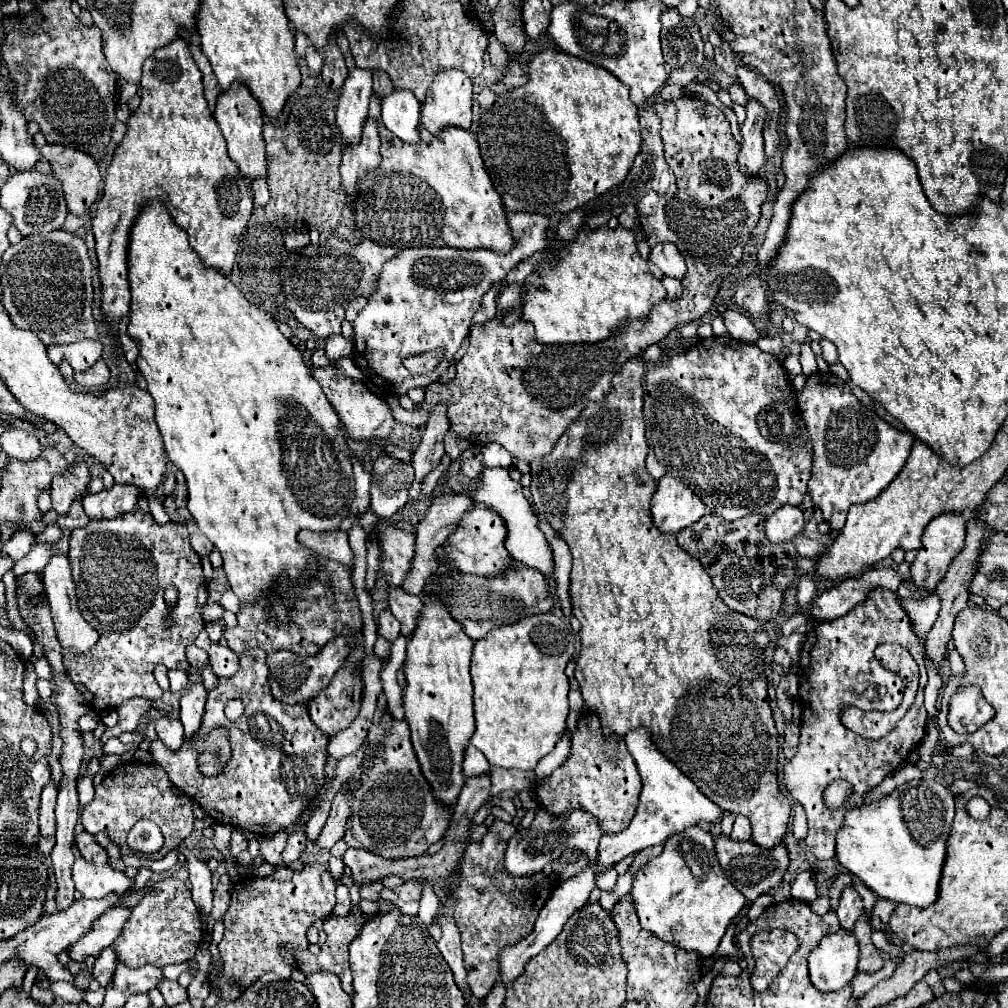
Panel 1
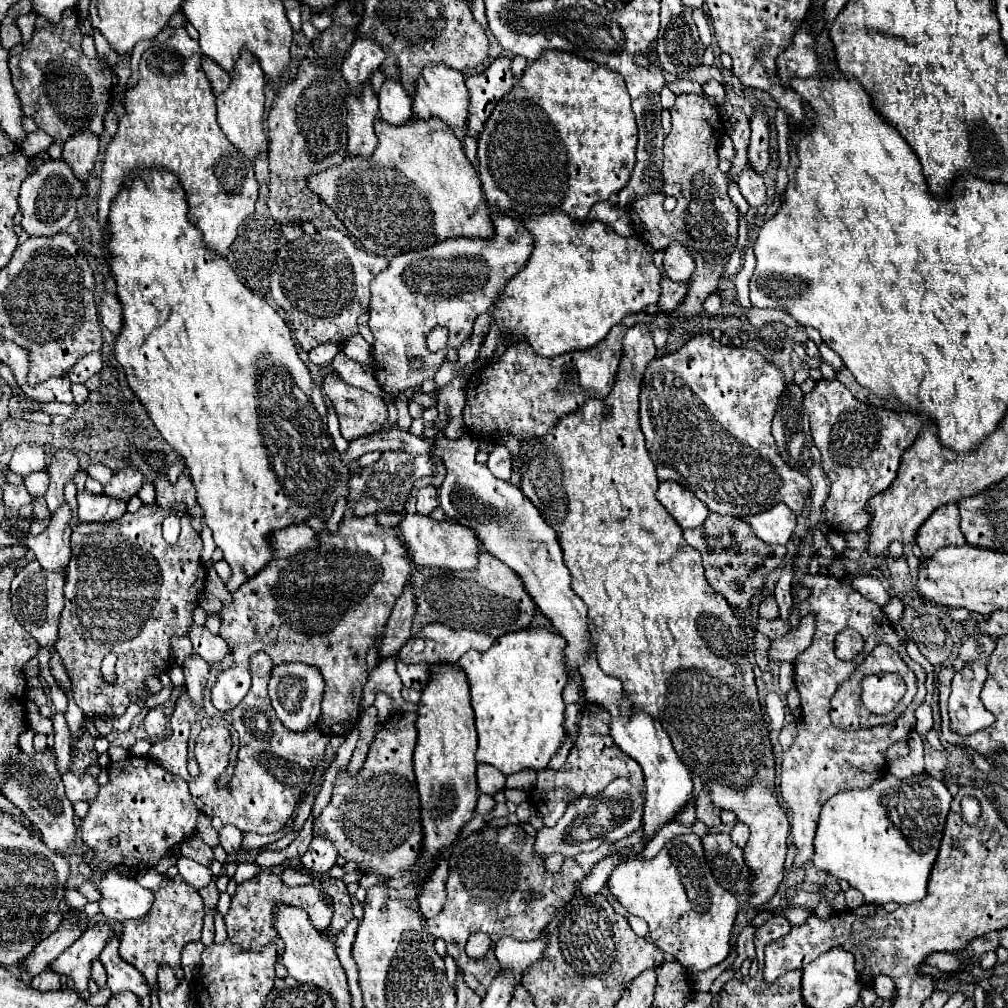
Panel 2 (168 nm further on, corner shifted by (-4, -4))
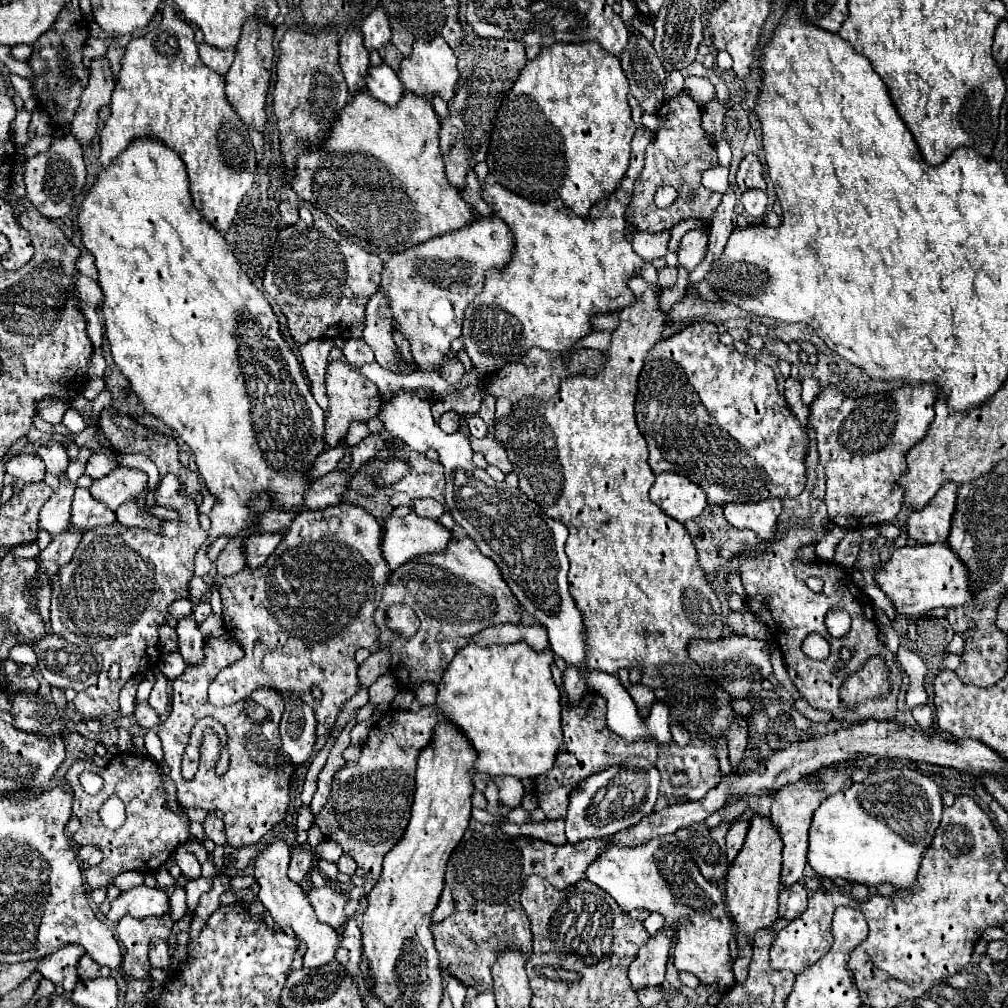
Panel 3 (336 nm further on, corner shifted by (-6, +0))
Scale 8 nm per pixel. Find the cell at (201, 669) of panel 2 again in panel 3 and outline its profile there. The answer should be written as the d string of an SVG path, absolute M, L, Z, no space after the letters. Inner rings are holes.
M192 615L180 617L176 625L178 649L186 665L198 665L204 659L204 635L198 629L198 623Z

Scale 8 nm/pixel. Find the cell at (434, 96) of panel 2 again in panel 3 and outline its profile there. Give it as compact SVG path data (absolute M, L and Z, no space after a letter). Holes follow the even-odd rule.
M434 37L432 41L414 41L412 45L412 55L404 57L400 61L400 71L398 71L398 79L402 81L404 89L420 95L420 97L432 97L432 95L440 95L444 101L448 101L454 93L454 85L458 81L458 69L456 69L456 55L454 51L448 47L448 43L442 37Z

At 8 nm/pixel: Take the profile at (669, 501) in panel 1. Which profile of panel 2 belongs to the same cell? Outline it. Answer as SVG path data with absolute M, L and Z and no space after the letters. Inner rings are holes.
M676 481L660 483L656 491L656 499L676 519L676 523L682 529L698 527L708 517L708 507L700 503L694 493L680 487Z

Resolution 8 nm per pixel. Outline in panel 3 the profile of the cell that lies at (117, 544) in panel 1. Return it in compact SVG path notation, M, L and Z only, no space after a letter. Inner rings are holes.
M174 473L164 475L164 479L160 481L160 485L156 489L156 503L166 509L178 511L180 513L178 523L164 521L160 535L146 531L146 529L124 527L118 521L114 525L88 529L84 533L72 561L68 565L64 565L62 569L58 569L58 573L50 581L50 587L52 587L52 605L50 605L52 631L58 637L62 637L74 645L88 645L104 657L104 665L98 675L98 683L80 691L72 701L76 711L88 719L98 719L102 715L118 711L120 687L132 675L146 671L160 659L158 625L166 623L168 605L176 599L188 597L188 581L194 575L194 555L200 549L200 545L206 541L208 533L198 523L196 503L192 501L190 495L182 495L180 491L182 491L182 481ZM112 663L120 665L118 681L108 679L108 669Z

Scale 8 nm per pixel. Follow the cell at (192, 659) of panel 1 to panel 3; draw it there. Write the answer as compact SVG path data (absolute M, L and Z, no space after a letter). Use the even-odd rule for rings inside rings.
M168 623L160 625L160 631L158 631L158 641L160 641L160 647L164 653L170 653L170 651L176 651L178 645L176 645L176 633L172 627L168 627Z

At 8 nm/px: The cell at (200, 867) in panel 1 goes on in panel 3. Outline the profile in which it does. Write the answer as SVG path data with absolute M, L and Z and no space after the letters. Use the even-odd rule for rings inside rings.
M182 845L174 851L172 859L180 867L180 873L184 877L188 877L188 879L198 879L200 877L200 863L198 863L198 859L194 857L194 853L186 851Z

